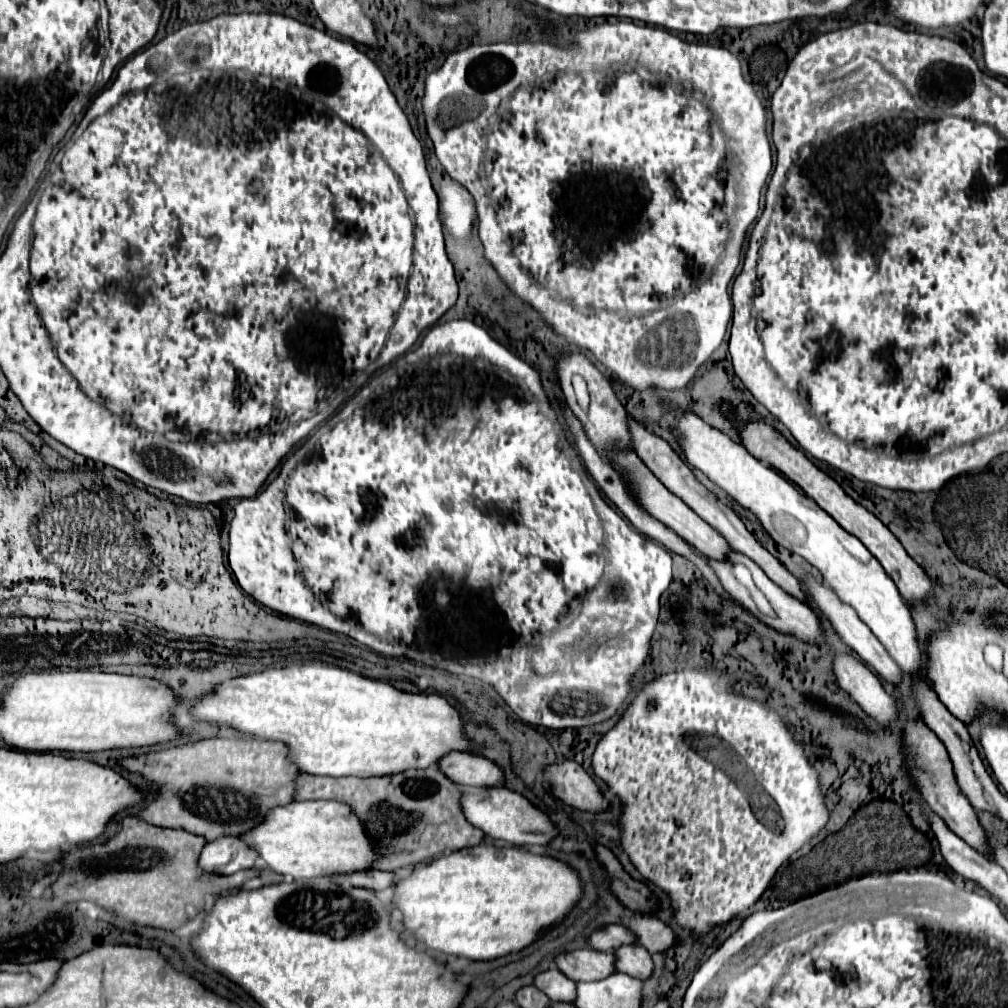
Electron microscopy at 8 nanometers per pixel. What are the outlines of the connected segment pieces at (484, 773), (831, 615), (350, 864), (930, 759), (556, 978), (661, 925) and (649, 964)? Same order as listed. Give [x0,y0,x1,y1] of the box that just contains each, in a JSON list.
[[439,752,505,788],[801,576,903,686],[239,800,377,880],[905,722,987,854],[535,968,577,1002],[623,914,679,954],[613,944,653,980]]

